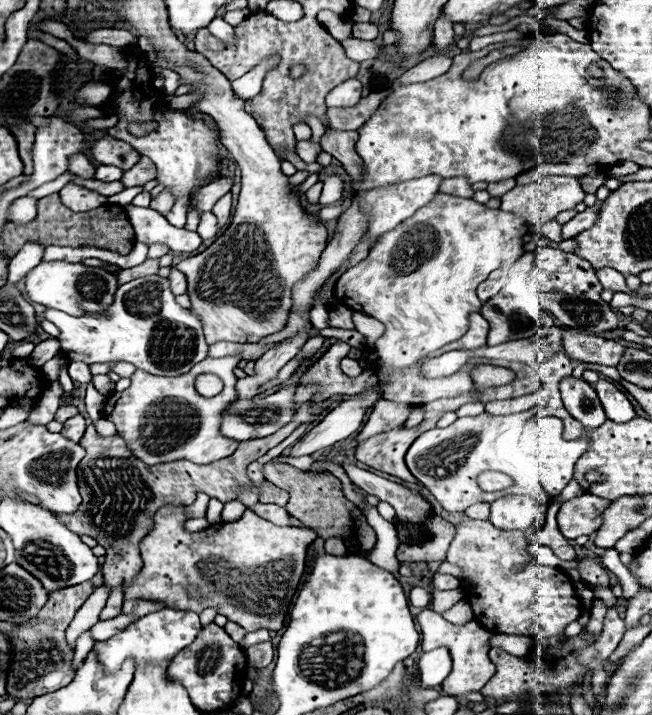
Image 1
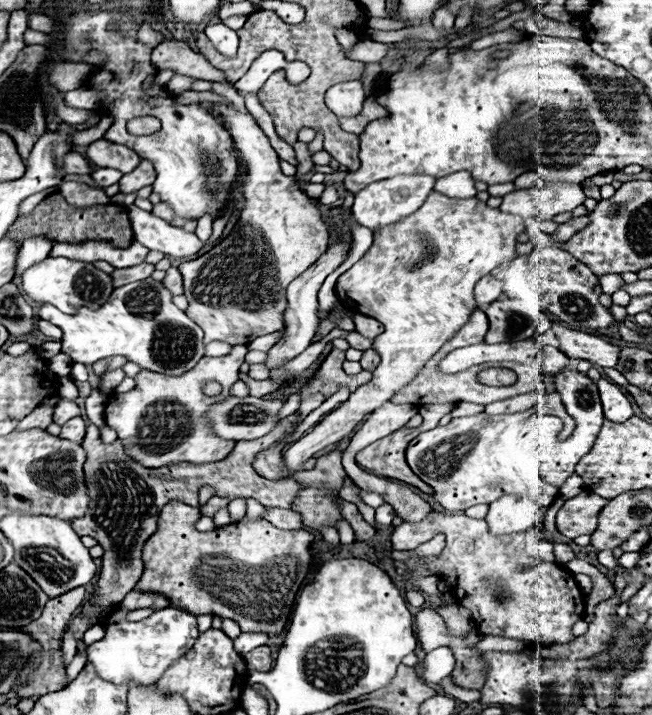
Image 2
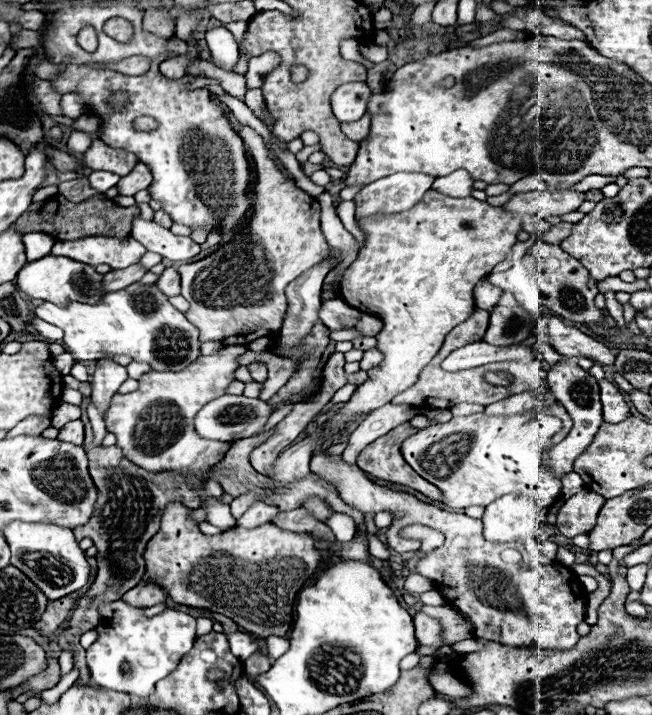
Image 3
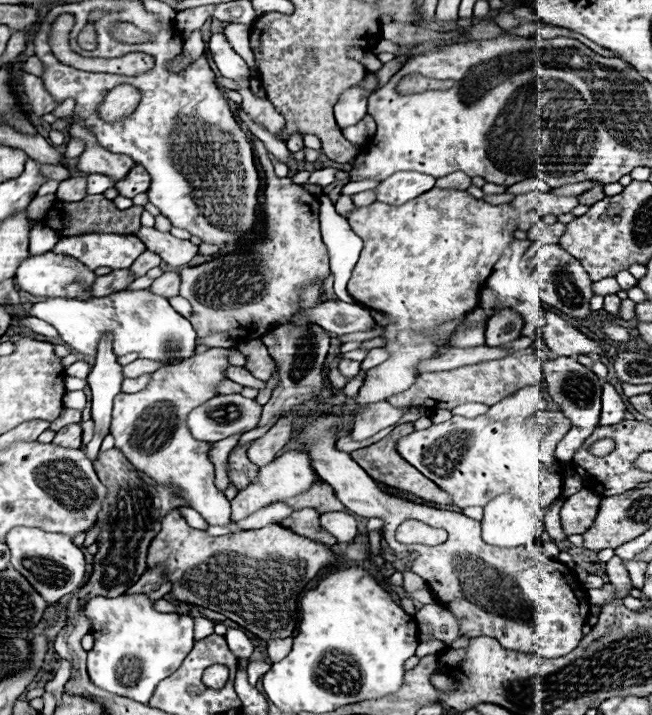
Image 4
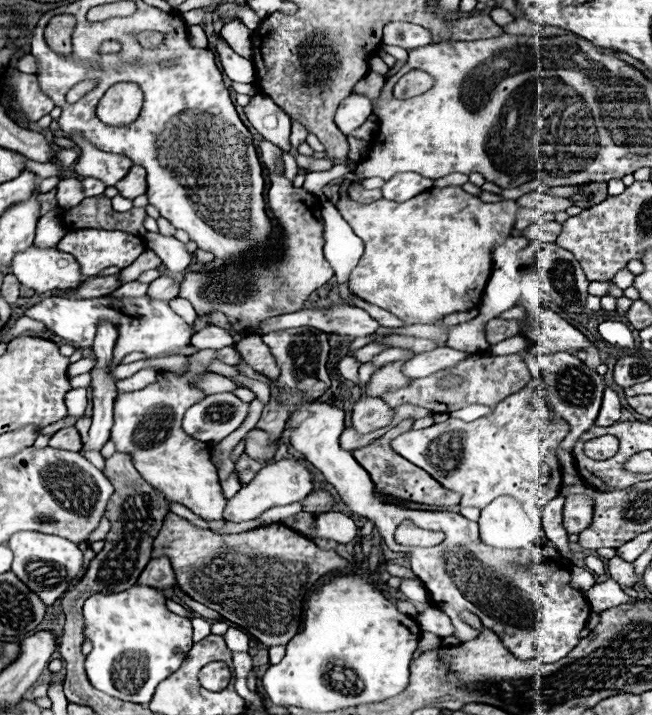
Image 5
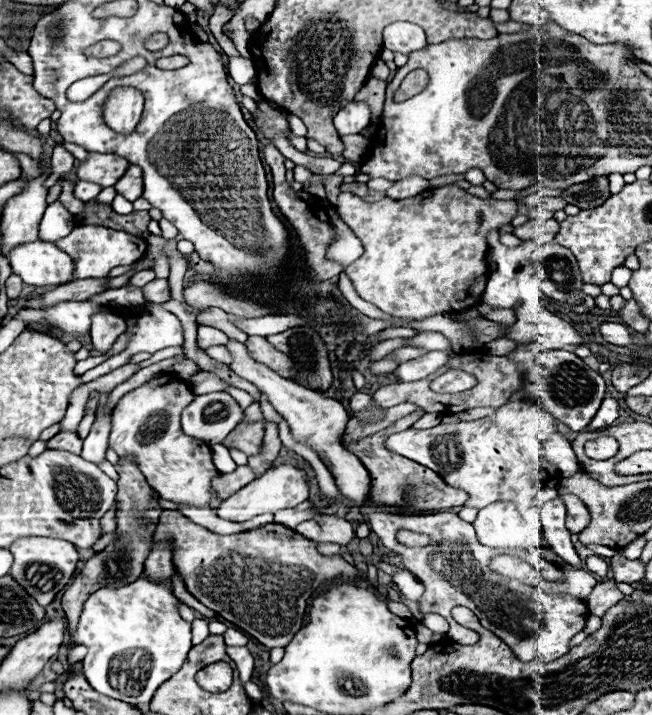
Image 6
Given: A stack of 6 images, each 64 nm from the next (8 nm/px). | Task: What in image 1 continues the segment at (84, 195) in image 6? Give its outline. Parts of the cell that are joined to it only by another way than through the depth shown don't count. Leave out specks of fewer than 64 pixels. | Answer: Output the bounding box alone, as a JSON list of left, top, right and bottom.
[94,166,122,182]

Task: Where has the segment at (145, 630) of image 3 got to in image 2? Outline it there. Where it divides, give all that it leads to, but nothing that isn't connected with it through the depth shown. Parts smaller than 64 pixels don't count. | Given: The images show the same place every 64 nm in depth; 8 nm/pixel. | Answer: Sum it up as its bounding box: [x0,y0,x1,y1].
[86,604,198,686]

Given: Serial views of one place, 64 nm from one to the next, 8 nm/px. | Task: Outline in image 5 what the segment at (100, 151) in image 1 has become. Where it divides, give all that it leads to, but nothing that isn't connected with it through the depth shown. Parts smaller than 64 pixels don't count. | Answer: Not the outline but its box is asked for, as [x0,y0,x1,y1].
[72,138,132,186]

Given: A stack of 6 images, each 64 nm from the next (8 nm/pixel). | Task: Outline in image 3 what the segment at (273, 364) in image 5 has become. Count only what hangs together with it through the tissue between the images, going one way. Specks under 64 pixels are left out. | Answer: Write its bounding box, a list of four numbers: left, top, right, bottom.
[248,362,268,382]

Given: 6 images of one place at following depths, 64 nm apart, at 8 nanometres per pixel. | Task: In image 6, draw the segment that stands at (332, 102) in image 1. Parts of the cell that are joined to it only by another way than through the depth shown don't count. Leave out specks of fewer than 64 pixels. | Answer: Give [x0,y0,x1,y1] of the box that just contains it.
[334,102,370,136]

